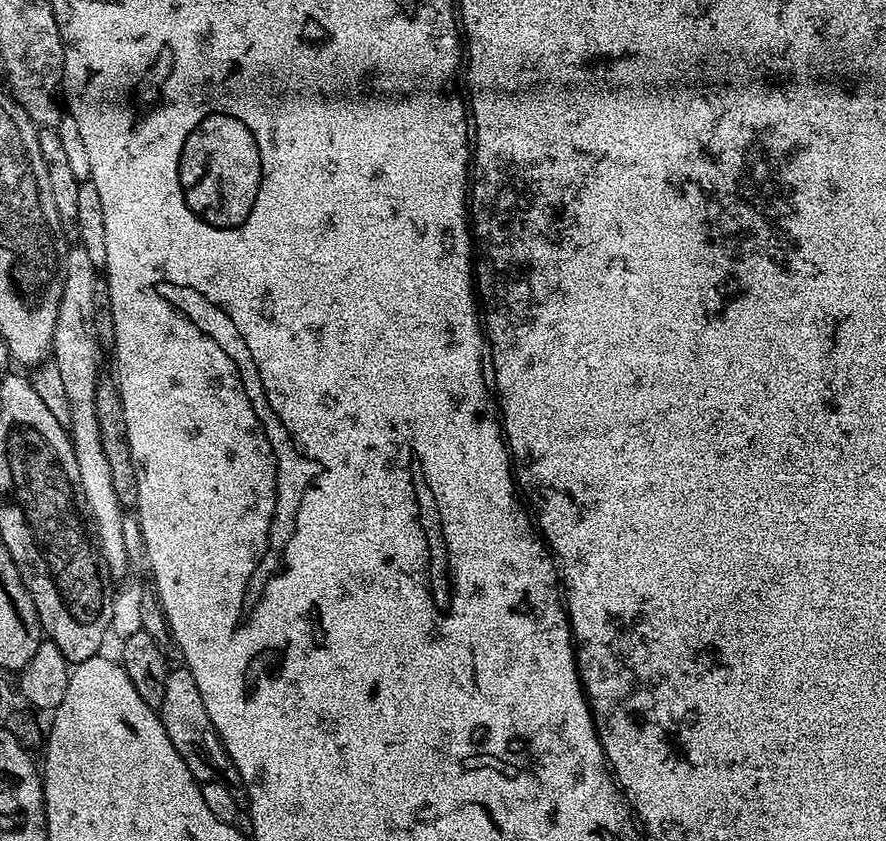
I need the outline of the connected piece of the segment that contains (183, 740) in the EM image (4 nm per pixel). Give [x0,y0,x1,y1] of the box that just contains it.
[160,666,244,792]

